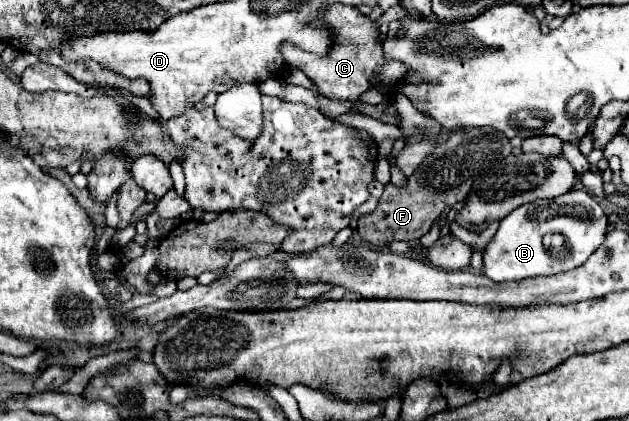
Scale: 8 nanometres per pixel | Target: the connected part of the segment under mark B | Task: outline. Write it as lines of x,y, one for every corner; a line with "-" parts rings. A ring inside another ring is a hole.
574,188
556,198
522,204
500,222
498,232
486,246
484,274
494,282
512,282
574,270
604,242
606,224
602,206
586,190

